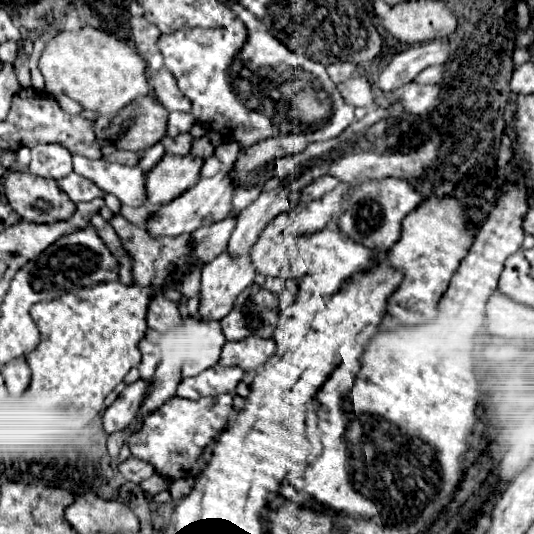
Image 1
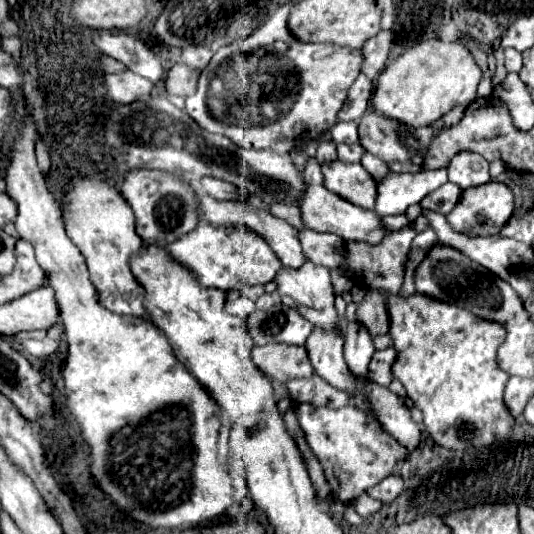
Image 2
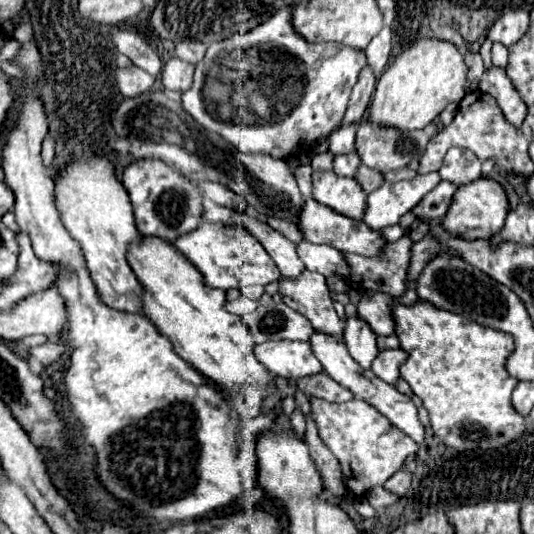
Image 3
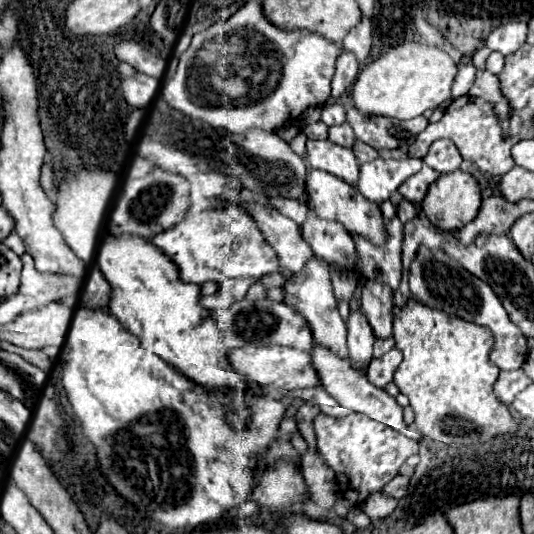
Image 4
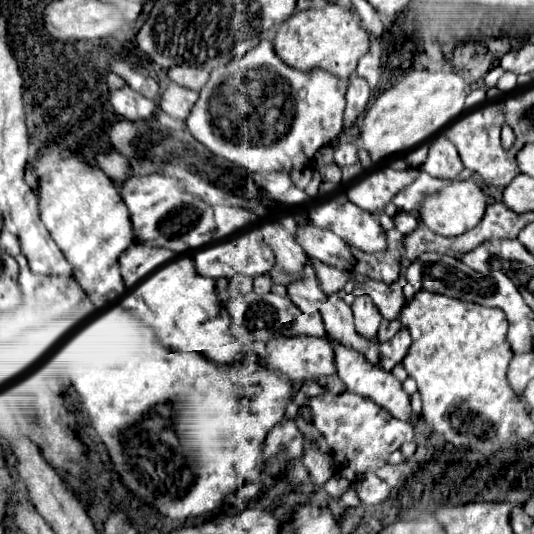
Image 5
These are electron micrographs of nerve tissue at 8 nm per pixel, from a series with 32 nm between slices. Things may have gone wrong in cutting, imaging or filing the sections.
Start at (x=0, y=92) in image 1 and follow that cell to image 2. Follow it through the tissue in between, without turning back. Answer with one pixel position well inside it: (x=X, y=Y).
(x=514, y=93)

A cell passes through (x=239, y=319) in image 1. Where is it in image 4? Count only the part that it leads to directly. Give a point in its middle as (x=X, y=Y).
(x=254, y=322)

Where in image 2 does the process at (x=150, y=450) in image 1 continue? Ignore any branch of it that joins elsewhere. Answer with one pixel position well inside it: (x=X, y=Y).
(x=356, y=455)

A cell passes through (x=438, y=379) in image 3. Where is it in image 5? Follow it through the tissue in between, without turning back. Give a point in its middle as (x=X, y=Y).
(x=457, y=352)

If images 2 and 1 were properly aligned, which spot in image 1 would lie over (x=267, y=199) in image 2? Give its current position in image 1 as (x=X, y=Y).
(x=260, y=185)

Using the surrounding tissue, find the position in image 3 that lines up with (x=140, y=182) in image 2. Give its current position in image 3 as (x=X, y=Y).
(x=140, y=176)

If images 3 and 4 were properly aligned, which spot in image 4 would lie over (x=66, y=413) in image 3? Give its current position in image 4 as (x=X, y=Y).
(x=61, y=410)

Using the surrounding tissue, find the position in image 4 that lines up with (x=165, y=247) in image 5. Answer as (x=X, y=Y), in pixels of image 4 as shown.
(x=136, y=231)

